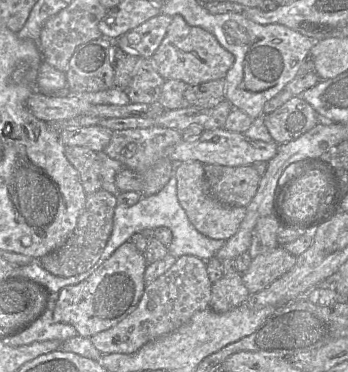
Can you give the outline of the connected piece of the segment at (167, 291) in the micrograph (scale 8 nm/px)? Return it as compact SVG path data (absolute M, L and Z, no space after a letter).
M168 253L164 258L149 263L144 273L145 289L137 307L115 326L90 337L102 354L131 354L146 343L165 336L199 311L210 308L212 282L206 262L192 255L176 258Z

